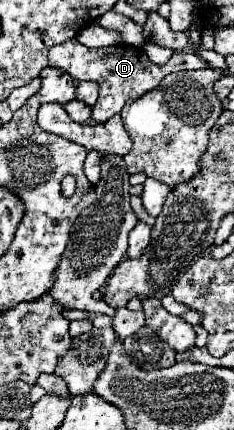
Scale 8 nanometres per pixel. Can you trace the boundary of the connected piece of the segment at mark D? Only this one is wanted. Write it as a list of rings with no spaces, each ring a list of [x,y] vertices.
[[[70,40],[66,44],[58,44],[50,48],[48,52],[50,66],[60,68],[68,72],[72,78],[84,78],[84,80],[94,80],[100,86],[100,96],[98,102],[94,104],[92,118],[96,122],[106,122],[114,114],[118,114],[128,100],[136,100],[150,92],[150,88],[156,88],[160,80],[172,72],[178,72],[180,68],[184,70],[200,70],[208,68],[208,62],[204,62],[198,54],[188,54],[188,52],[174,52],[174,56],[168,60],[168,64],[154,64],[146,56],[142,48],[134,48],[128,44],[118,44],[118,46],[108,46],[108,48],[86,48],[78,40]]]

